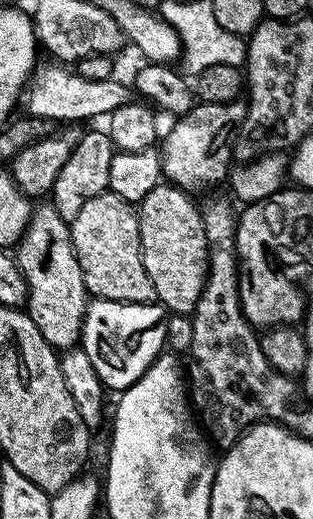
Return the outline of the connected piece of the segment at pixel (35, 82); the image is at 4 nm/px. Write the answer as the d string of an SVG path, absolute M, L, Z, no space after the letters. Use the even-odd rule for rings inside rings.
M48 62L37 65L24 91L25 111L32 116L45 117L53 122L76 124L86 118L111 115L118 106L124 106L133 101L131 87L118 81L118 78L108 78L102 81L84 79L77 72L69 72L65 65Z

